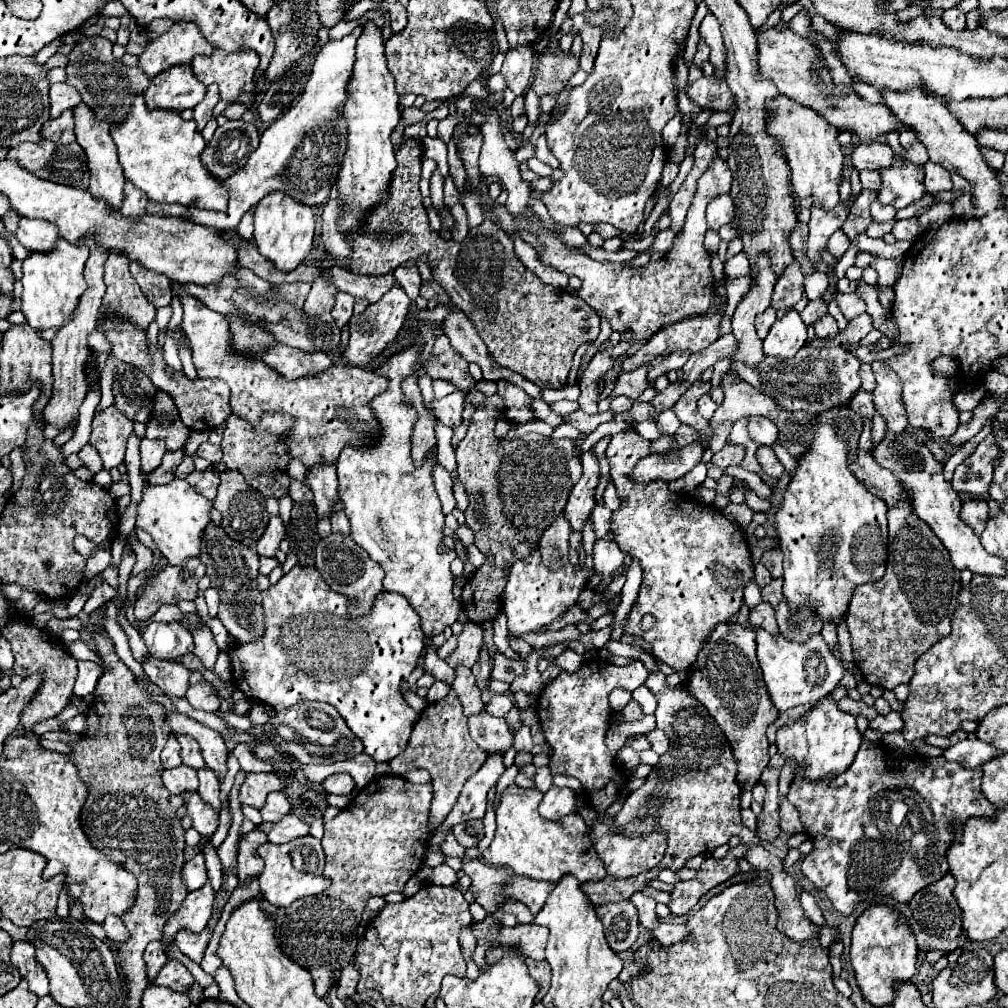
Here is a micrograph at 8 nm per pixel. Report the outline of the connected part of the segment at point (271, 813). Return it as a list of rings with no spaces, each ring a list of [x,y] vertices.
[[[275,791],[275,793],[269,793],[267,795],[267,801],[265,805],[259,809],[263,821],[279,821],[279,817],[283,817],[283,813],[289,813],[291,805],[287,801],[287,797],[281,793],[281,791]]]

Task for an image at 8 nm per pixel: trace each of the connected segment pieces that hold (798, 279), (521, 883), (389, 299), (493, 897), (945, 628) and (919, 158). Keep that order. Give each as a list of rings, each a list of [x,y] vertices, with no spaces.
[[[797,259],[781,273],[781,277],[775,283],[773,295],[771,295],[771,307],[773,309],[791,309],[803,295],[805,295],[805,277],[801,271],[801,265]]]
[[[517,873],[511,875],[509,881],[503,885],[503,893],[511,895],[515,901],[525,903],[533,915],[537,915],[539,909],[543,909],[545,899],[551,893],[551,889],[555,889],[555,883],[535,881]]]
[[[395,283],[377,303],[371,303],[361,315],[353,315],[351,321],[349,321],[349,327],[351,327],[351,337],[349,337],[349,345],[345,349],[345,357],[351,365],[367,365],[371,361],[373,355],[381,353],[389,341],[393,341],[393,337],[397,335],[399,327],[403,325],[405,317],[407,317],[407,311],[409,311],[409,305],[411,305],[411,299],[407,297],[407,293],[403,291],[403,287],[399,283]]]
[[[463,861],[463,871],[473,879],[471,889],[475,893],[477,903],[481,903],[487,913],[495,913],[497,905],[507,899],[507,895],[499,893],[499,885],[507,881],[507,877],[511,875],[511,869],[491,867],[491,865],[485,865],[483,861],[473,861],[473,863]]]
[[[903,493],[903,501],[887,511],[889,557],[883,579],[855,587],[847,611],[853,661],[867,683],[883,689],[909,683],[917,657],[951,631],[951,617],[961,587],[959,569],[951,565],[951,555],[939,537],[915,517],[909,501],[911,497]]]
[[[915,143],[911,149],[905,149],[903,157],[905,157],[907,161],[915,161],[915,163],[919,163],[919,165],[923,165],[923,163],[929,159],[927,147],[925,147],[923,143]]]

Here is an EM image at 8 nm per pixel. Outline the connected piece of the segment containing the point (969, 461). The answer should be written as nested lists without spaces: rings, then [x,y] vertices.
[[[987,435],[973,455],[969,455],[953,475],[951,485],[959,493],[975,493],[981,497],[989,495],[989,487],[993,483],[993,461],[999,457],[999,447],[995,439]]]

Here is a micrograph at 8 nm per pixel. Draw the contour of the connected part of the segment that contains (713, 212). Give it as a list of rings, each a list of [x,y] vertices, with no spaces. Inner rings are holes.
[[[729,193],[715,197],[707,205],[707,221],[709,221],[709,229],[713,229],[713,231],[719,231],[721,225],[731,223],[733,215],[735,215],[735,207],[733,207]]]

